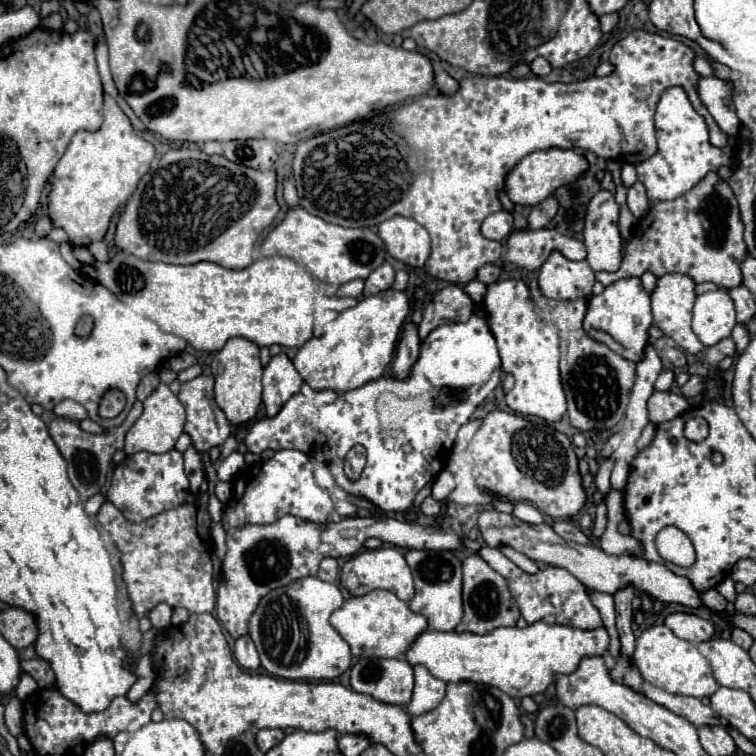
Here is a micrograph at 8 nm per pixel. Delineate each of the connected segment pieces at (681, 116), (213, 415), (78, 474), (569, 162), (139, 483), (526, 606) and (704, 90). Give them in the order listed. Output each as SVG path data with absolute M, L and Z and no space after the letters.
M670 87L662 93L656 107L656 137L658 151L646 161L636 165L638 181L644 183L650 201L676 199L690 191L706 173L718 171L722 165L732 165L732 139L726 149L716 149L708 141L708 129L704 119L692 109L682 87Z
M200 375L192 381L182 383L180 393L178 393L178 401L184 405L186 409L186 425L184 425L184 433L190 435L192 439L192 447L202 455L206 451L210 451L212 447L220 447L232 433L232 427L226 419L226 415L218 409L218 405L214 403L214 377L212 375Z
M56 417L48 425L48 431L50 431L50 437L54 439L56 447L60 449L60 453L68 461L68 477L70 477L74 489L80 493L80 499L88 501L92 495L102 491L104 485L106 485L106 477L108 477L108 471L110 471L110 463L112 463L114 451L124 447L124 435L128 431L128 423L124 423L120 427L112 427L112 431L106 431L106 433L100 433L100 435L92 435L92 433L82 431L76 421Z
M546 149L546 151L534 151L526 155L518 165L514 165L506 179L504 179L504 193L514 205L532 207L544 201L548 195L552 195L560 185L574 183L582 171L586 171L588 163L582 155L574 151L562 151L562 149Z
M172 449L164 455L136 453L136 455L126 457L120 465L116 465L106 497L112 505L116 505L122 511L122 515L128 521L142 523L158 513L176 509L186 499L188 493L190 493L190 487L188 487L188 477L182 467L182 453Z
M482 547L480 557L508 581L510 593L512 593L514 601L518 603L520 615L526 619L526 623L544 621L544 623L570 625L570 627L578 627L578 629L598 629L598 627L602 627L600 613L592 605L584 585L574 575L570 575L566 569L544 567L536 575L528 575L522 569L518 569L506 555L502 555L500 549L492 549L492 547Z
M700 77L698 79L698 95L700 101L706 105L718 127L726 137L736 137L742 131L742 123L738 121L734 113L734 105L730 101L732 97L732 85L728 81L716 79L716 77Z

